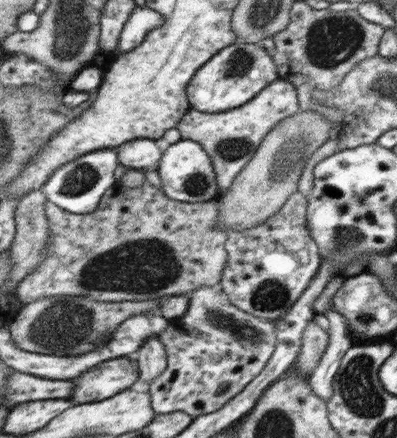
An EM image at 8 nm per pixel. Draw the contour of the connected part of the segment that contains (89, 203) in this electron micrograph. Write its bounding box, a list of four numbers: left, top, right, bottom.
[41,148,119,215]

